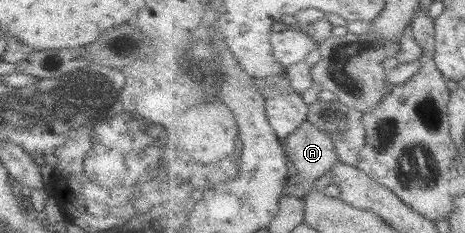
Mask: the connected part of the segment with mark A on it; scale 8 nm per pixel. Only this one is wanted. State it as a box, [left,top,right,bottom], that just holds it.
[285,120,340,187]

